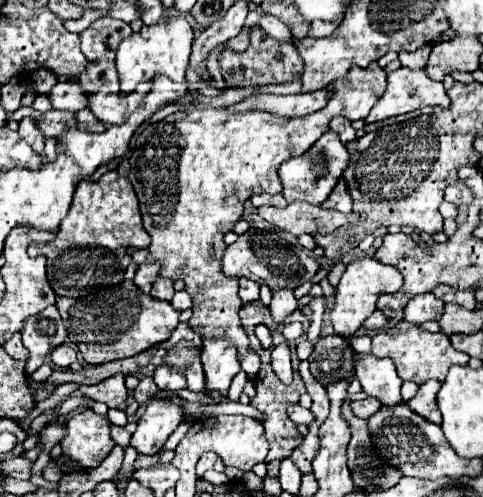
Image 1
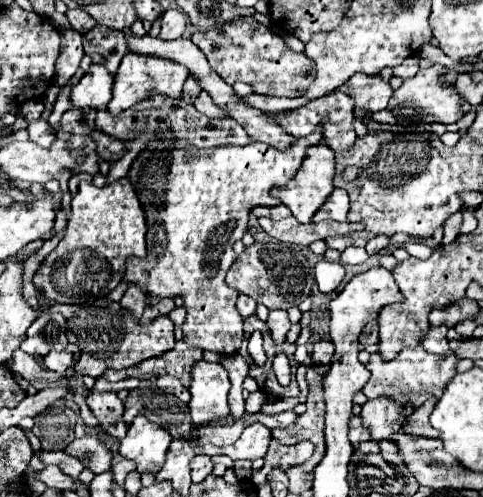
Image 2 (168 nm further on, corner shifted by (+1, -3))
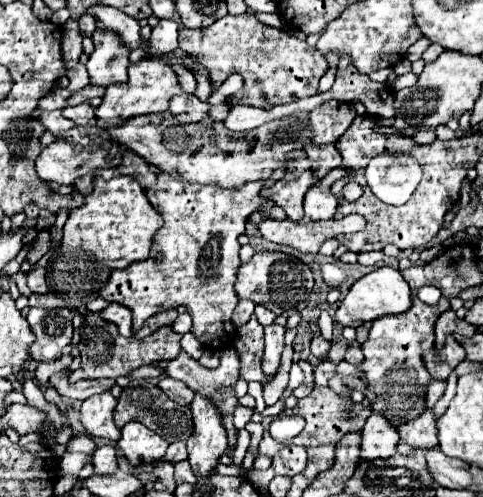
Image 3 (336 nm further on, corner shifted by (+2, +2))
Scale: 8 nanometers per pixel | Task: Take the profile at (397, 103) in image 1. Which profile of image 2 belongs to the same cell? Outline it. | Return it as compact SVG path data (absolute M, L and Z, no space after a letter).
M434 65L430 69L420 69L412 79L404 79L404 83L394 91L394 95L390 97L390 103L384 111L372 113L370 119L378 121L378 123L396 123L402 117L404 119L420 119L426 123L438 121L438 123L456 123L464 111L460 109L460 95L454 87L442 87L438 83L438 77L444 73L446 69L442 65Z

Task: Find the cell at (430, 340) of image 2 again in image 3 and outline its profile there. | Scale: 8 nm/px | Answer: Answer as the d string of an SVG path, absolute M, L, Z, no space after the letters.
M453 336L447 338L443 350L425 352L425 358L423 358L425 368L429 370L431 378L433 380L443 380L443 382L447 382L447 378L451 376L451 372L463 360L465 360L465 350L461 348L461 344L455 342Z

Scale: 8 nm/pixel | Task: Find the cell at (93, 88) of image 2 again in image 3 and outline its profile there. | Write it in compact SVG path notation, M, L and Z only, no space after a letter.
M95 30L93 34L95 50L87 62L91 84L111 86L128 81L129 48L123 44L121 36L113 30Z

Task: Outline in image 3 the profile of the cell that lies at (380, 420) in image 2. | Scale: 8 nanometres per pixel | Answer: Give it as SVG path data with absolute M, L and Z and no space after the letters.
M377 412L367 418L361 430L361 462L371 462L377 458L393 458L397 448L397 430Z

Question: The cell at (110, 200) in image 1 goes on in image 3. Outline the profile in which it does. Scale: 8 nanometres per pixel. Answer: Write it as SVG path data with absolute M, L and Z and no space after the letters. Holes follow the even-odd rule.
M101 176L95 178L95 190L85 198L85 206L73 210L69 214L69 220L63 228L63 240L59 244L57 250L51 252L51 258L47 262L47 282L49 282L49 290L63 298L63 300L71 300L71 302L83 302L83 296L87 296L89 300L93 300L93 292L99 292L103 286L105 276L109 274L109 270L113 268L127 268L133 262L141 262L149 256L153 238L157 234L157 230L163 226L163 218L157 214L157 210L153 210L151 202L145 198L143 188L139 186L139 182L131 176L113 176L111 180L103 180ZM85 260L93 260L95 270L97 270L97 278L93 280L93 264L85 264Z

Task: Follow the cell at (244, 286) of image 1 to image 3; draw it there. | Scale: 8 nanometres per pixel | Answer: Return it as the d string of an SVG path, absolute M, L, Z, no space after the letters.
M239 300L235 312L233 312L233 322L235 322L235 328L241 328L253 314L255 310L255 304L251 300Z

